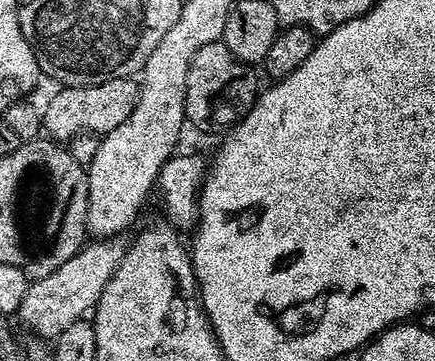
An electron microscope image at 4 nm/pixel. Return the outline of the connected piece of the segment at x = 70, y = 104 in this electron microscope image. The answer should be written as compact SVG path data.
M128 77L102 81L99 85L62 86L43 107L44 130L57 141L79 135L102 135L115 130L129 117L136 105L138 84Z

